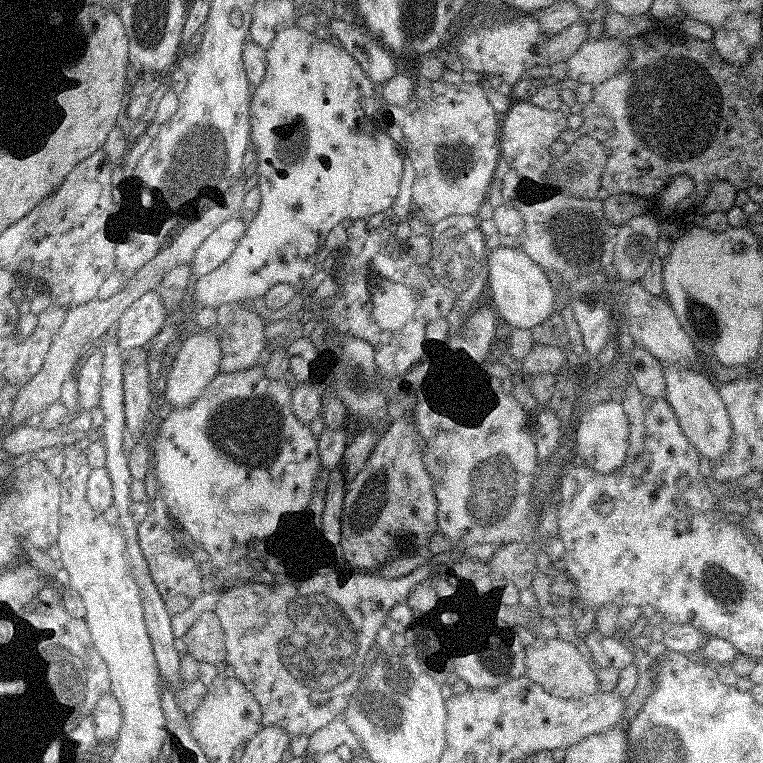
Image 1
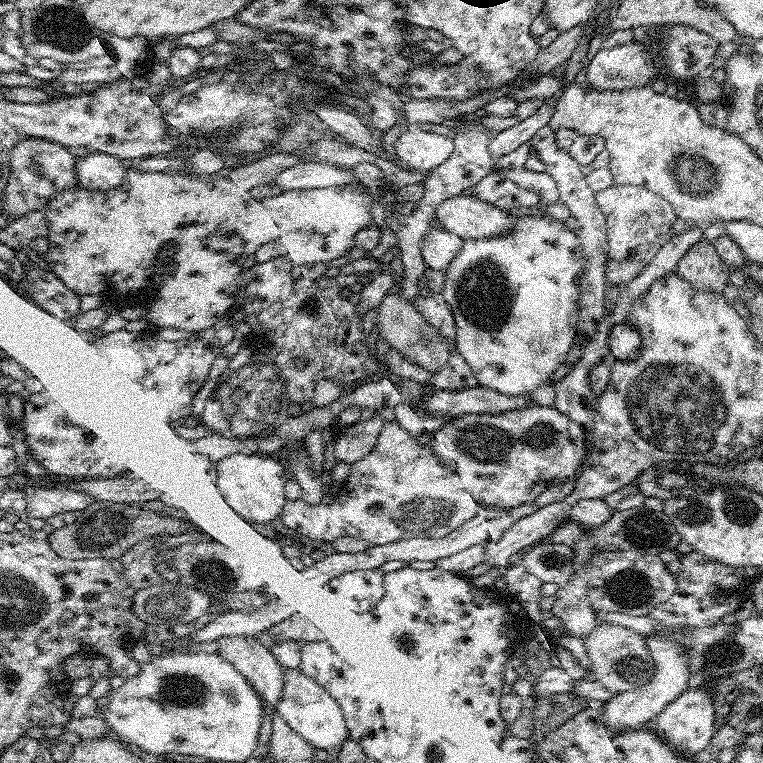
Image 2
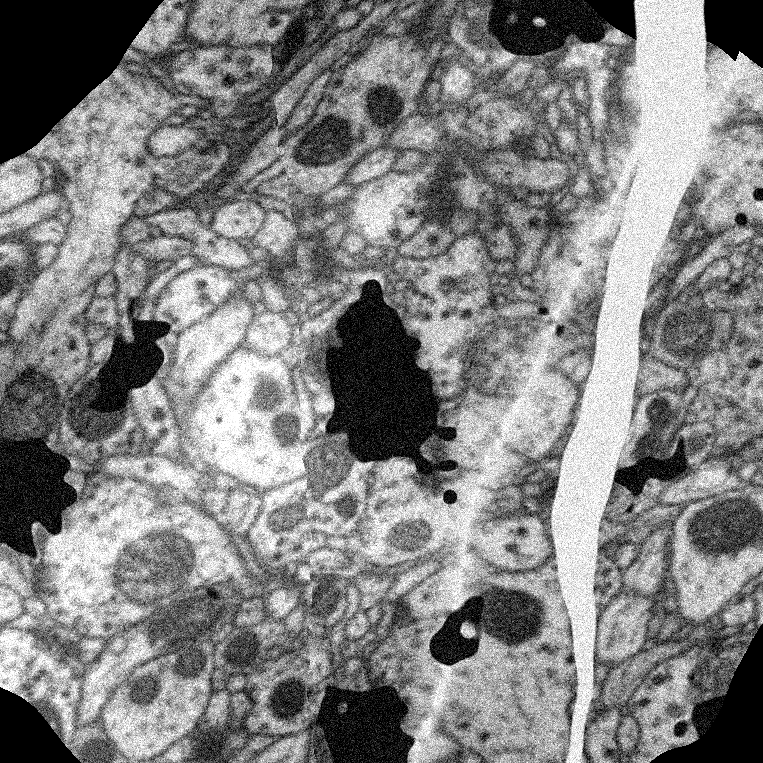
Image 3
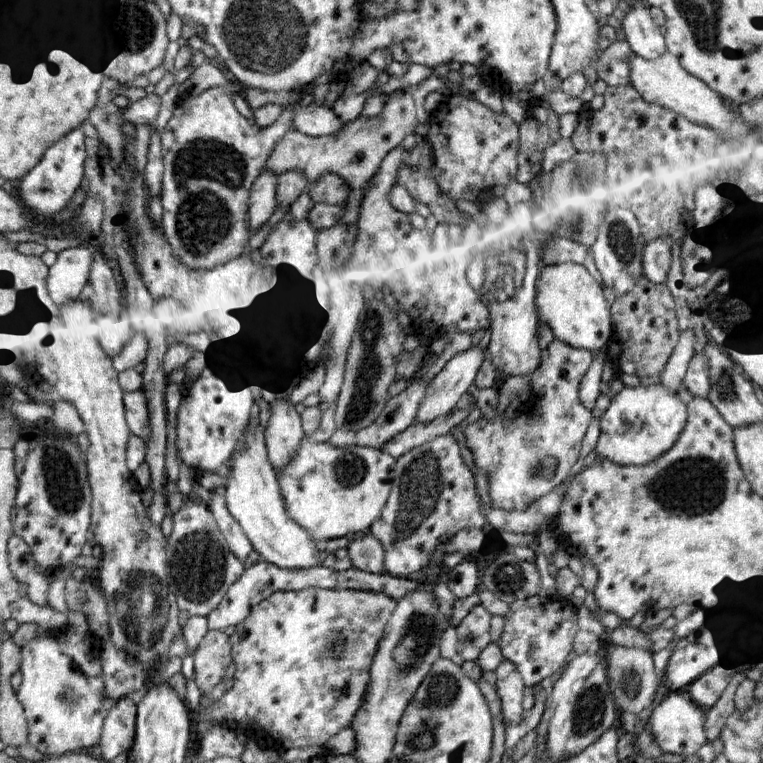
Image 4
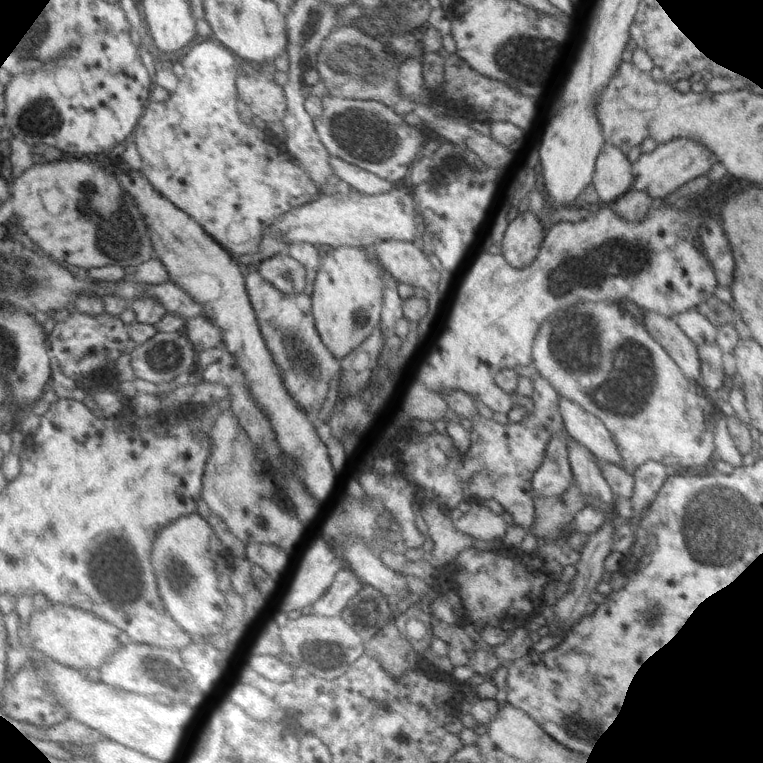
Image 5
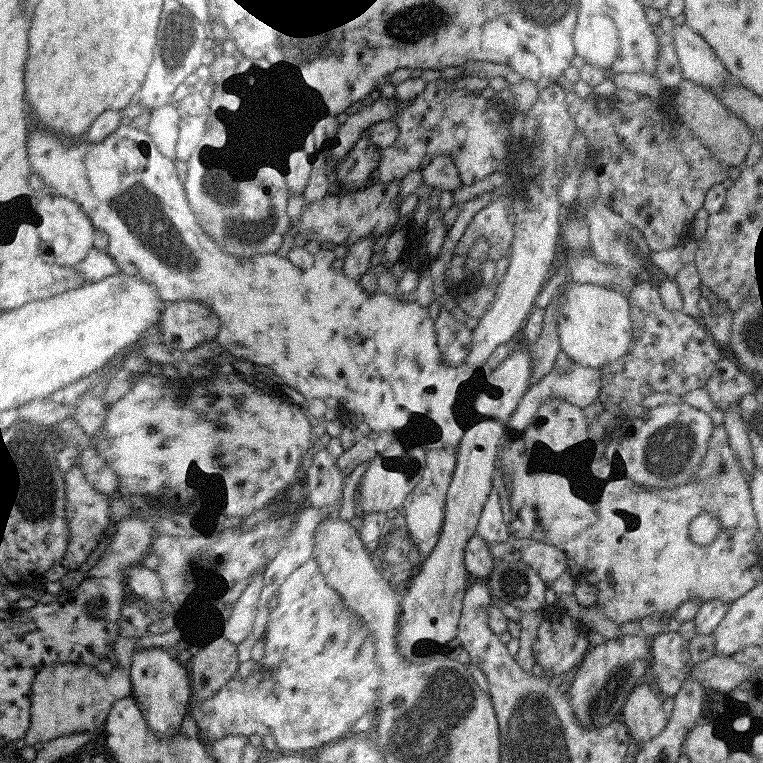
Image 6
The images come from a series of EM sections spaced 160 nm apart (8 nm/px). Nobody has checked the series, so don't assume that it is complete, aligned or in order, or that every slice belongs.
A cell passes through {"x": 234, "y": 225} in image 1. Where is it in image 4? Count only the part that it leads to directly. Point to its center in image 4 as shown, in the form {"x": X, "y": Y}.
{"x": 262, "y": 201}

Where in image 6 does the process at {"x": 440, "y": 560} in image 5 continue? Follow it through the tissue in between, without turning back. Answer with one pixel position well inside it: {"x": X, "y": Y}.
{"x": 440, "y": 173}

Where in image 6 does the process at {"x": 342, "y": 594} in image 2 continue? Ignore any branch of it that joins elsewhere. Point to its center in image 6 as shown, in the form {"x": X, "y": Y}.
{"x": 664, "y": 447}

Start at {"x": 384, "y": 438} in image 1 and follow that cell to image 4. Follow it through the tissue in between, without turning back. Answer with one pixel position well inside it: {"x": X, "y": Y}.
{"x": 432, "y": 499}

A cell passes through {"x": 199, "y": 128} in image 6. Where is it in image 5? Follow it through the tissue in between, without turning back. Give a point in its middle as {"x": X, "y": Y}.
{"x": 683, "y": 353}

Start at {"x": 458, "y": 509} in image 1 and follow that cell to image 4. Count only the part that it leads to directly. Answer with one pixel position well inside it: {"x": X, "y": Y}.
{"x": 525, "y": 460}

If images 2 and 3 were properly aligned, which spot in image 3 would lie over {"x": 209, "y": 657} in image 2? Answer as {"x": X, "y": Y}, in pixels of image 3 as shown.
{"x": 687, "y": 500}

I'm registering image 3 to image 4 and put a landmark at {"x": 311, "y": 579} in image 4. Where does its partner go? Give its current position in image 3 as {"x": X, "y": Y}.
{"x": 196, "y": 499}

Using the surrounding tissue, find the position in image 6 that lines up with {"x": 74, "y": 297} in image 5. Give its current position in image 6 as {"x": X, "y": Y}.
{"x": 514, "y": 689}

